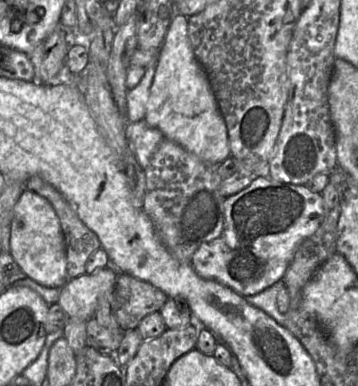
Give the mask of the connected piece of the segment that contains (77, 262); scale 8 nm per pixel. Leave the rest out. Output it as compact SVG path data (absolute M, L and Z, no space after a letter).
M30 177L25 189L46 198L59 218L65 240L68 279L83 275L89 256L101 248L97 235L80 220L65 197L42 177Z

